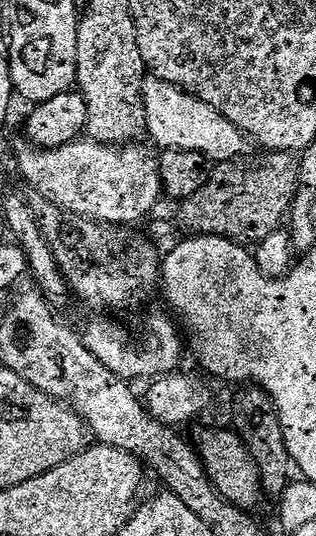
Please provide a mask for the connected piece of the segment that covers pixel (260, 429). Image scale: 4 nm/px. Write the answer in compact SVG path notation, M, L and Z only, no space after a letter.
M256 387L238 389L241 390L233 397L232 432L236 433L241 438L242 444L245 445L245 450L249 453L258 476L261 477L262 490L268 496L270 493L273 499L280 498L291 481L291 476L289 476L291 462L287 443L283 439L281 424L277 418L277 409L273 405L273 400L263 390Z

